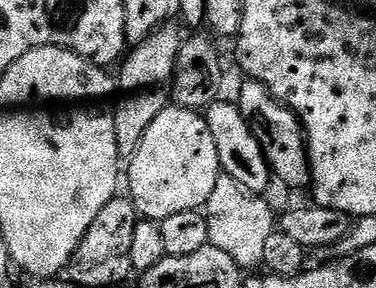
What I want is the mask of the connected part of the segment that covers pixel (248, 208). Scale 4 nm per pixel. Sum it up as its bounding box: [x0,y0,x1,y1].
[206,176,278,272]

